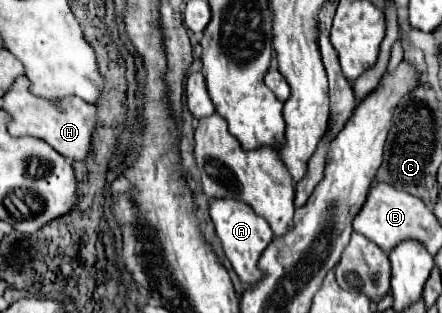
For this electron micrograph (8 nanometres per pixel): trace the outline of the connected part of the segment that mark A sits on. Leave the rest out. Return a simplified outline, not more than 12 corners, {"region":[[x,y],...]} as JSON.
{"region":[[210,200],[210,218],[240,280],[250,286],[274,238],[238,200]]}

